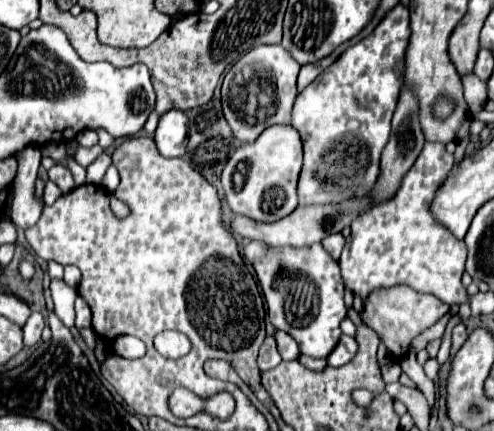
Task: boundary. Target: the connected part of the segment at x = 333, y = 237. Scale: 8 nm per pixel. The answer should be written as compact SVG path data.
M330 234L328 238L322 240L322 246L324 246L324 250L326 250L334 260L338 260L338 258L340 258L340 252L342 252L342 248L344 248L344 236L342 236L342 234Z

